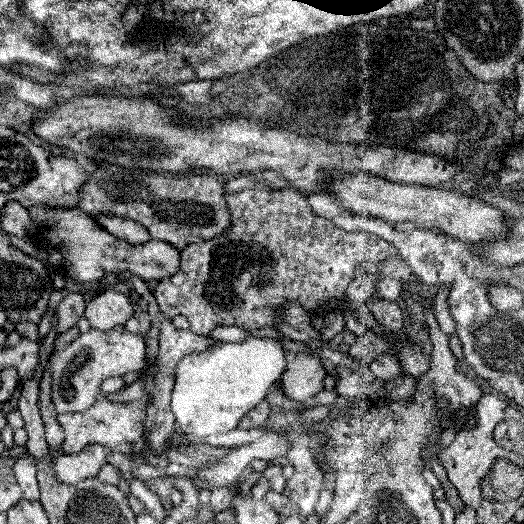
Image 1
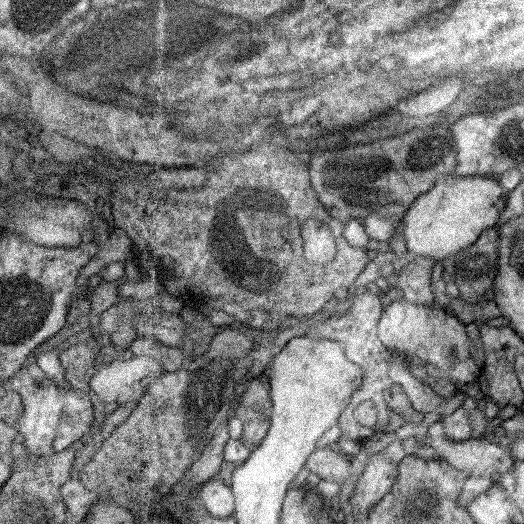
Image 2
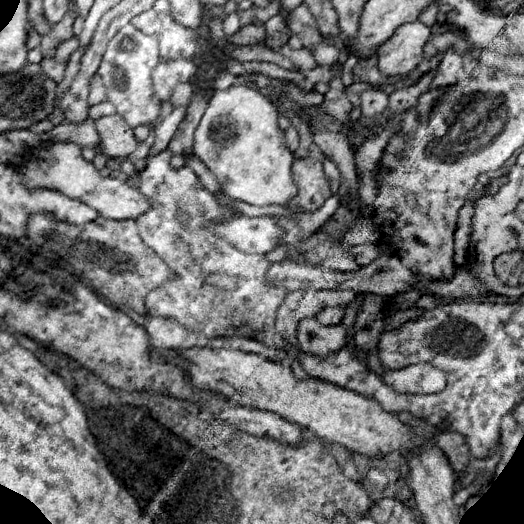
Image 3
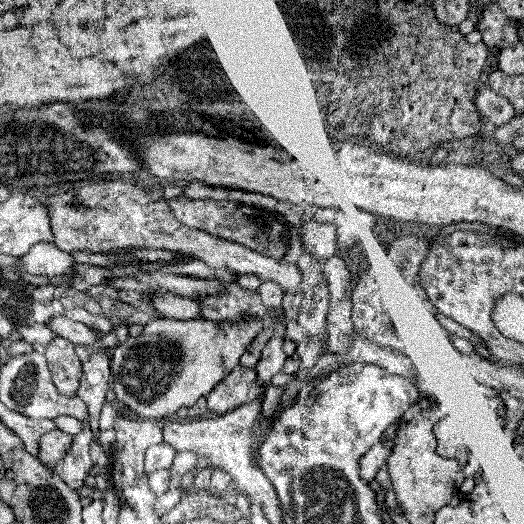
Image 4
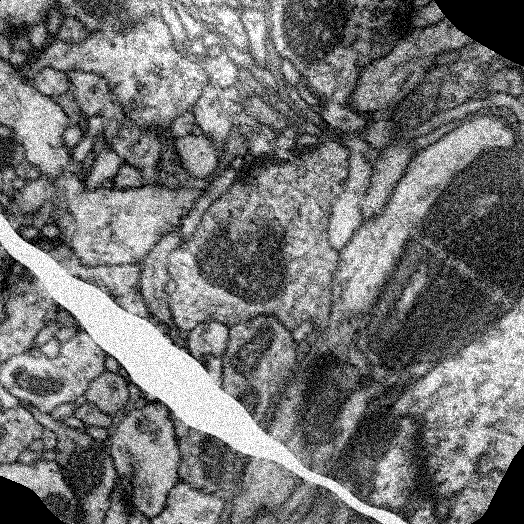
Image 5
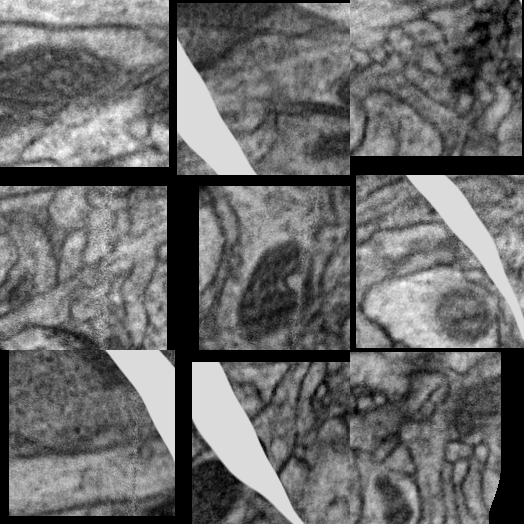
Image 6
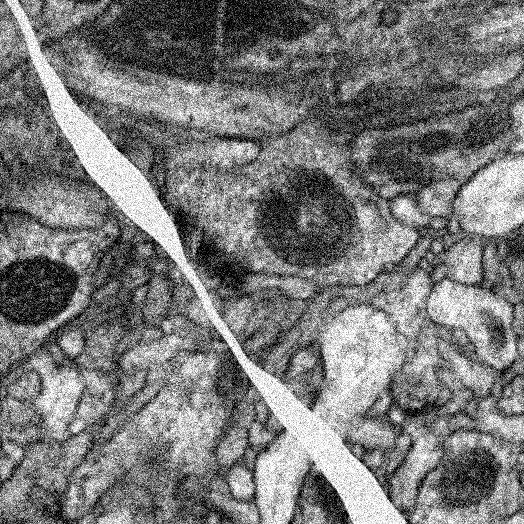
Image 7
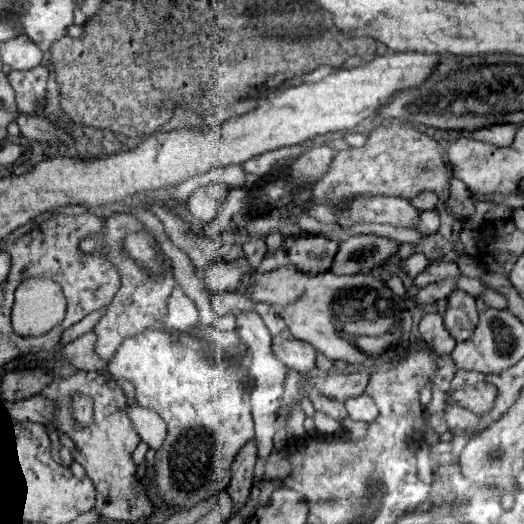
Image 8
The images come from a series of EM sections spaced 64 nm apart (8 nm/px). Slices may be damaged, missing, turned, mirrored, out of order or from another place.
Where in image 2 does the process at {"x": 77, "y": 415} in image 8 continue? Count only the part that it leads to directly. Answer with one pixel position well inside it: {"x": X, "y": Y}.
{"x": 10, "y": 410}

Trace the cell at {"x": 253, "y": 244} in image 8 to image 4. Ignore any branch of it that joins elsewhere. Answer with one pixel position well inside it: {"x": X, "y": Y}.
{"x": 271, "y": 297}

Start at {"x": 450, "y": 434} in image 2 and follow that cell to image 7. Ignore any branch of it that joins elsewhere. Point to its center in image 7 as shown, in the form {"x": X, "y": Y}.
{"x": 513, "y": 402}

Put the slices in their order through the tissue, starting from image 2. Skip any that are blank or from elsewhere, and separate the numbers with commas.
2, 7, 5, 1, 3, 6, 4, 8

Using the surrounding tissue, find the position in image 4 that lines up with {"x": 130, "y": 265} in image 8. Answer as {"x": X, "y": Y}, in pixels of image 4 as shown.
{"x": 416, "y": 282}

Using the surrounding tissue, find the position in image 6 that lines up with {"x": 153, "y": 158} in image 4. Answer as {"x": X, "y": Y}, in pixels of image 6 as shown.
{"x": 288, "y": 86}

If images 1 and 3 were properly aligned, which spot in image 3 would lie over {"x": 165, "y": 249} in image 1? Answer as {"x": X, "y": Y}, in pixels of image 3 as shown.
{"x": 120, "y": 217}

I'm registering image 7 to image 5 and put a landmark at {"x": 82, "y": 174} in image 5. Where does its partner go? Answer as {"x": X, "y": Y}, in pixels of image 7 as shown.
{"x": 319, "y": 398}

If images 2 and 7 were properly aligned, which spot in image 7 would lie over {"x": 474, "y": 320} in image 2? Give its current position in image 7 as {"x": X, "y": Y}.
{"x": 522, "y": 300}

